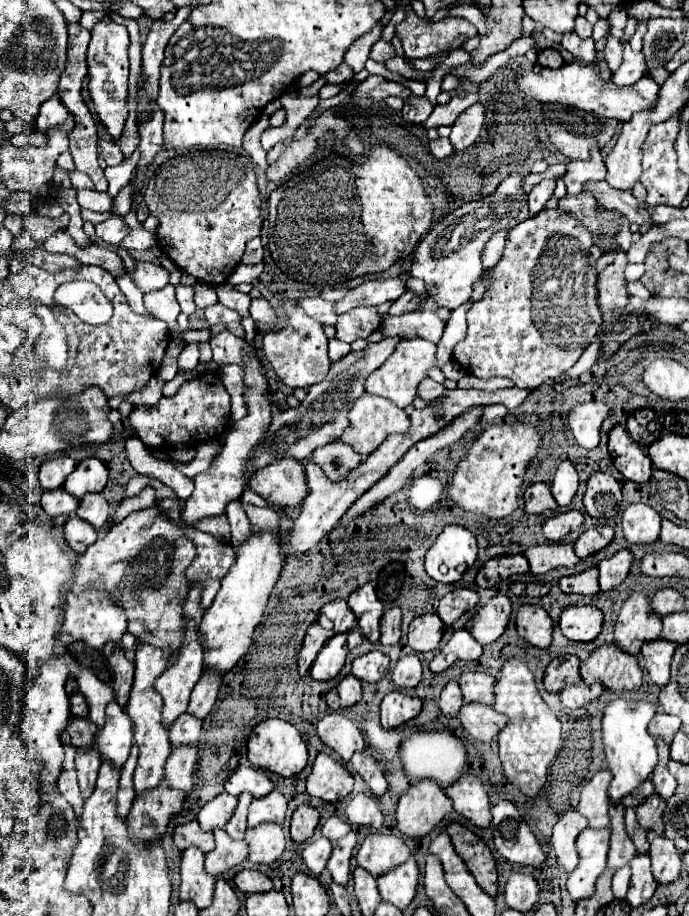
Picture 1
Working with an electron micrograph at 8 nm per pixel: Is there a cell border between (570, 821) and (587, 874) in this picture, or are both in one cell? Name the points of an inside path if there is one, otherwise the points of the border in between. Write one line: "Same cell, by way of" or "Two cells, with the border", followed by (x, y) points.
Two cells, with the border (568, 873), (571, 873), (578, 866), (579, 853), (576, 847), (576, 841), (579, 837), (579, 834), (585, 828), (588, 827)

